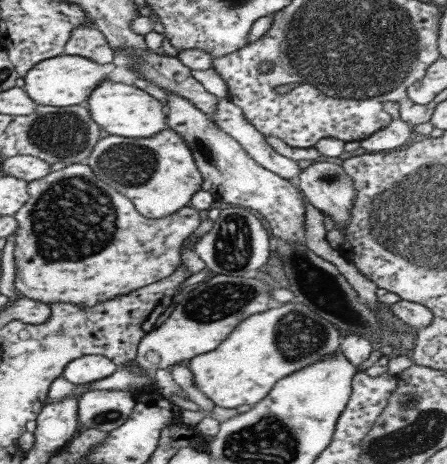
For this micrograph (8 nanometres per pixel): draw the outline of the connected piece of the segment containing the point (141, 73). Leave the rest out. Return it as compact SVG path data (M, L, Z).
M124 47L124 49L113 48L112 50L115 51L113 62L117 66L134 71L138 77L160 86L164 91L174 92L174 94L190 100L202 111L207 112L210 117L214 116L216 111L218 111L220 98L210 93L198 79L194 79L192 77L192 69L186 67L176 56L160 55L159 52L152 49L148 49L148 51L134 51L134 49Z

